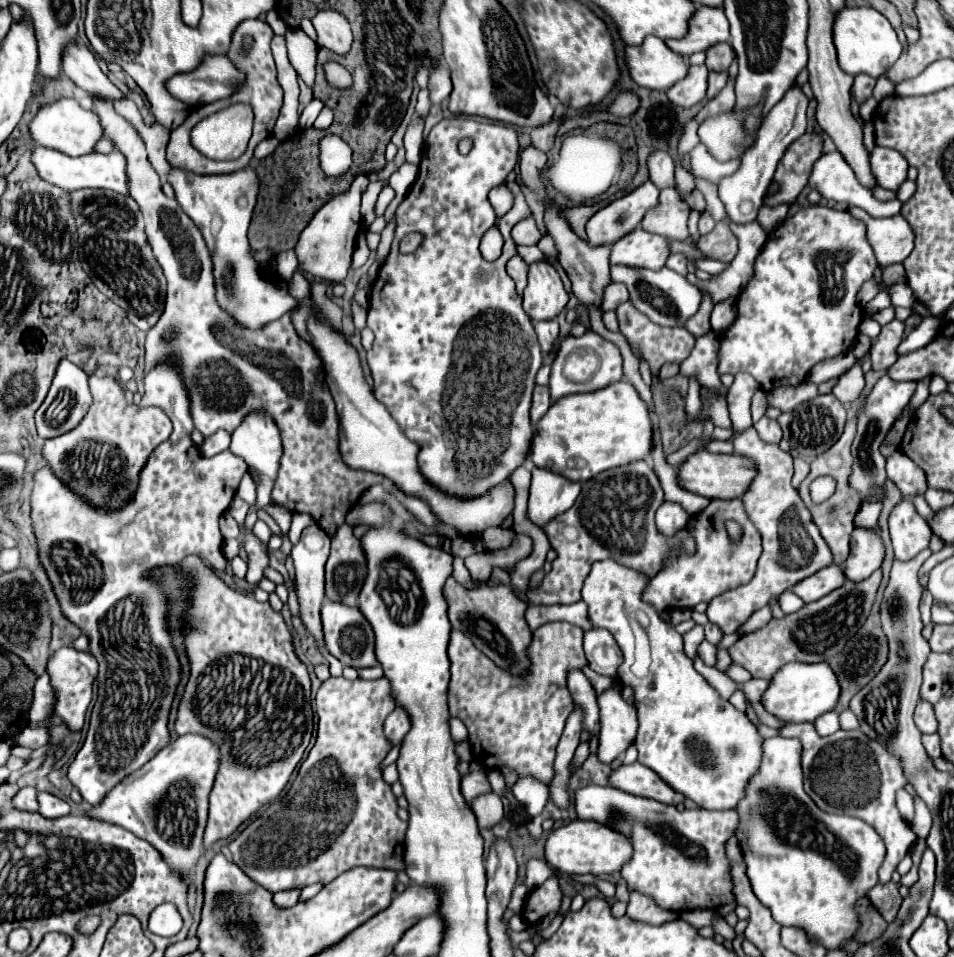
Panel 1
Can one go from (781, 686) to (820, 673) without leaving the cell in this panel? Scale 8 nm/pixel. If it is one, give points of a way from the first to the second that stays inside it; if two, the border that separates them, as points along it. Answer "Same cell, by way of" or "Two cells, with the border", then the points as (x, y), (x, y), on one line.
Same cell, by way of (800, 678)

